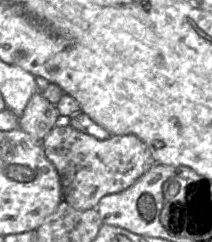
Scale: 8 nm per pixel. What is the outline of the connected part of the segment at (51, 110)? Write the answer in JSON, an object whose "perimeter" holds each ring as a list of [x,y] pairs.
{"perimeter":[[[39,91],[30,98],[19,119],[19,128],[35,141],[42,142],[58,122],[60,114],[56,105],[49,102]]]}

